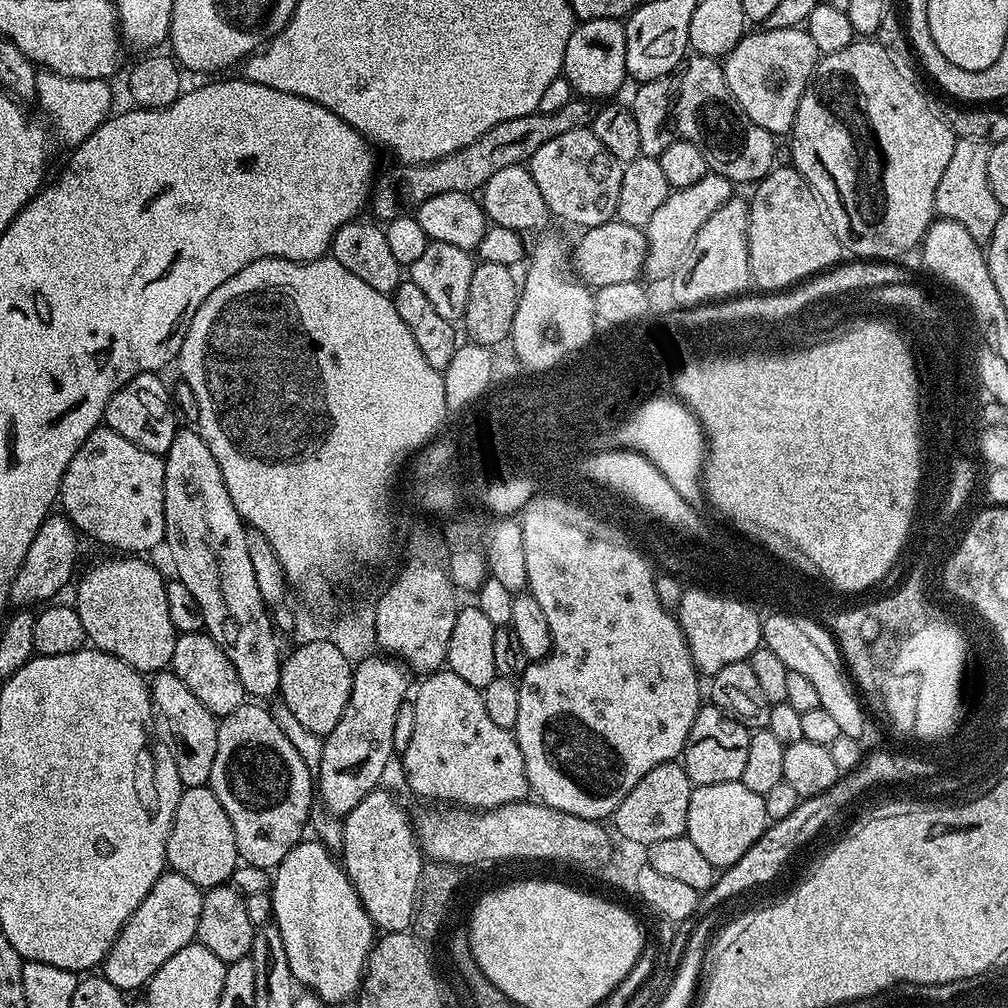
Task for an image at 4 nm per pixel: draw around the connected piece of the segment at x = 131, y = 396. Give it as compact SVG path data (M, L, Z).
M143 372L132 377L126 386L119 388L110 398L104 411L103 423L122 434L122 438L134 442L134 446L163 457L170 450L170 442L174 442L176 437L178 412L169 385L164 385L160 378L155 372Z

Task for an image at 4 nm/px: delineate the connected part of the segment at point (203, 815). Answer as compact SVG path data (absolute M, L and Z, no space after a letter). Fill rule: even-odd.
M184 788L181 791L166 854L167 867L182 874L182 878L190 878L190 882L202 890L218 888L231 881L232 873L238 867L234 826L230 826L230 818L226 818L226 810L222 810L222 802L218 802L211 788Z

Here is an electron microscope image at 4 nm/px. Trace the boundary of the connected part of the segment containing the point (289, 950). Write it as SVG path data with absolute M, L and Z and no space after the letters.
M316 838L301 839L282 858L271 877L272 919L282 934L282 946L286 946L286 962L294 974L297 985L313 992L325 1005L340 1004L357 995L364 978L364 967L368 965L368 955L377 939L378 932L370 914L362 906L348 873L341 861L328 852L326 846Z

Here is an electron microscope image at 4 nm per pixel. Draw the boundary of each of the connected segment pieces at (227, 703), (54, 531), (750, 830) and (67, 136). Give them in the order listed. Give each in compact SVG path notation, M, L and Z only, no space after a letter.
M203 631L177 635L170 668L178 678L182 678L182 682L186 682L186 690L190 690L190 694L194 694L194 698L198 698L198 702L202 702L202 706L206 706L206 710L210 710L217 718L229 716L238 710L240 704L245 703L246 693L238 678L238 670L234 670L230 658L226 658L222 649Z
M48 515L42 526L38 526L38 534L34 534L34 542L30 542L30 550L26 550L26 558L10 586L9 605L16 610L28 610L33 607L31 604L40 606L51 601L56 598L51 596L58 595L68 583L71 585L77 575L76 559L80 556L80 540L82 541L81 533L76 531L67 516Z
M722 782L692 789L686 835L717 870L725 870L738 862L758 842L769 823L764 797L754 794L754 790L746 790L742 783Z
M47 70L37 71L36 74L36 95L35 103L40 103L42 111L48 115L47 123L50 125L51 131L67 146L75 146L81 144L90 134L94 134L98 130L98 126L102 126L104 121L113 115L112 109L112 88L108 80L83 80L82 78L66 78L57 72L49 72Z

